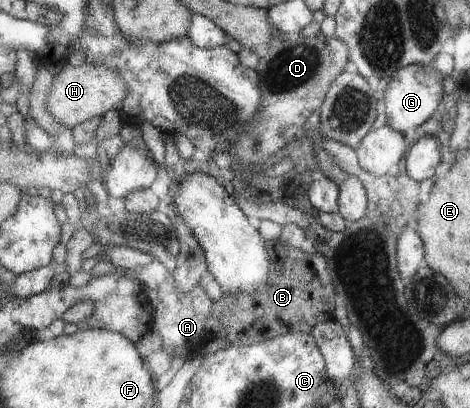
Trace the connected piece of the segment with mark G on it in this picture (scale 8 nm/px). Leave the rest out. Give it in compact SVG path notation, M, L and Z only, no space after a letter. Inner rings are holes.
M413 64L400 69L391 80L384 92L386 124L395 131L406 134L409 130L416 130L433 117L441 105L444 94L444 79L433 64Z

